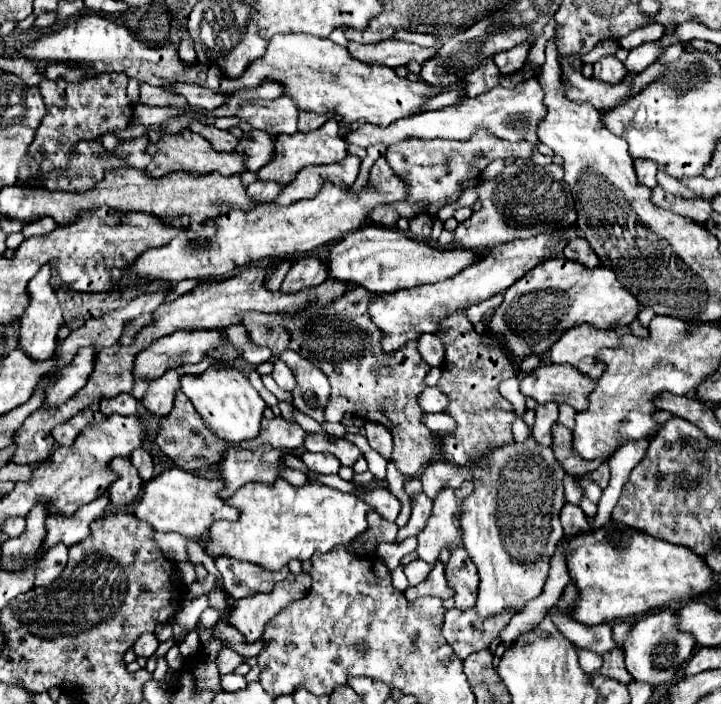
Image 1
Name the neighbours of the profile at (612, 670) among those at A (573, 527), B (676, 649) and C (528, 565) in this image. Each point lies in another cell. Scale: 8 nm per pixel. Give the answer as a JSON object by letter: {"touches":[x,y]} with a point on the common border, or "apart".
{"A":"apart","B":{"touches":[626,667]},"C":"apart"}

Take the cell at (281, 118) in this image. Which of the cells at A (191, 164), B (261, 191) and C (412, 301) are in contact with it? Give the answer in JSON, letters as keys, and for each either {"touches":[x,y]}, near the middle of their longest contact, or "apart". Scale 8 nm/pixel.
{"A":"apart","B":"apart","C":"apart"}

